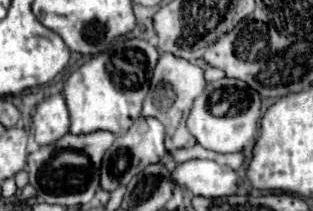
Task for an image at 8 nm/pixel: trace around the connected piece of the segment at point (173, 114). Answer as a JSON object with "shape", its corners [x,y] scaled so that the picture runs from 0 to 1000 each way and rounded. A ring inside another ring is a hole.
{"shape":[[[524,251],[511,270],[511,289],[492,327],[486,393],[479,393],[479,441],[460,479],[454,545],[460,555],[498,555],[530,602],[530,706],[537,716],[620,687],[620,649],[588,611],[588,555],[601,545],[620,460],[639,450],[652,403],[658,403],[658,384],[645,374],[645,336],[620,299],[550,270],[543,251]]]}

